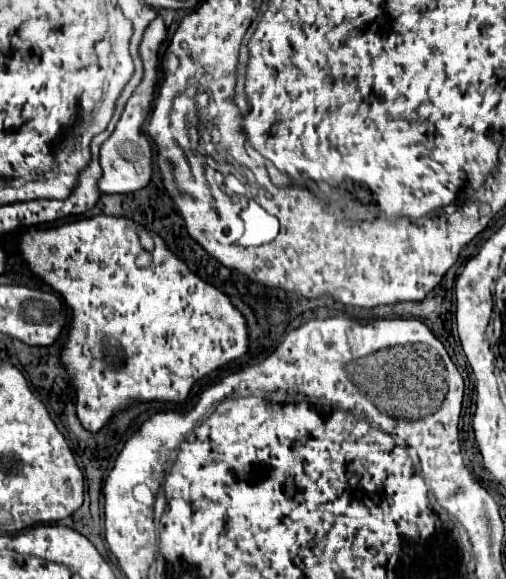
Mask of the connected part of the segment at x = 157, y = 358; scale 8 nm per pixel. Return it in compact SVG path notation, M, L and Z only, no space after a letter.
M99 214L99 216L91 216L91 218L81 218L81 220L73 220L73 222L65 222L61 226L55 226L55 228L49 228L49 230L33 230L33 232L21 232L19 234L19 244L17 244L17 250L19 254L23 254L23 260L27 262L29 270L39 276L45 284L49 284L55 292L59 292L63 298L65 298L65 304L67 308L71 310L71 326L69 326L69 332L67 332L67 338L61 346L61 352L59 352L59 362L65 370L65 376L67 376L67 382L73 386L75 390L75 398L77 398L77 418L81 420L83 428L89 430L89 432L99 432L109 420L111 416L117 416L119 412L131 408L131 404L137 404L137 402L151 402L151 400L159 400L159 402L175 402L175 404L183 404L193 388L193 384L197 380L201 380L203 376L227 366L229 362L237 360L237 358L243 358L247 352L249 352L249 328L247 328L247 320L243 318L241 310L237 306L233 306L233 302L229 300L229 296L225 292L221 292L219 288L211 286L209 282L205 282L203 278L199 278L193 270L189 270L187 262L181 260L175 252L171 252L171 248L167 246L167 242L159 236L159 234L153 234L153 250L151 250L151 264L145 266L145 268L139 268L135 264L137 256L145 250L143 244L141 244L141 232L147 230L143 228L141 224L133 224L121 216L105 216L105 214Z

